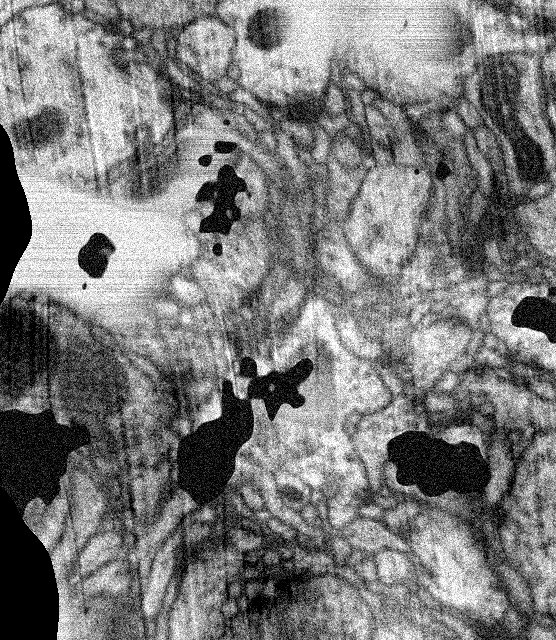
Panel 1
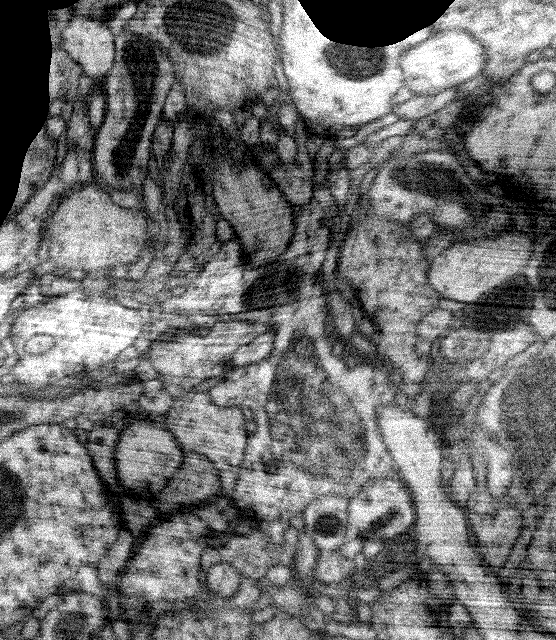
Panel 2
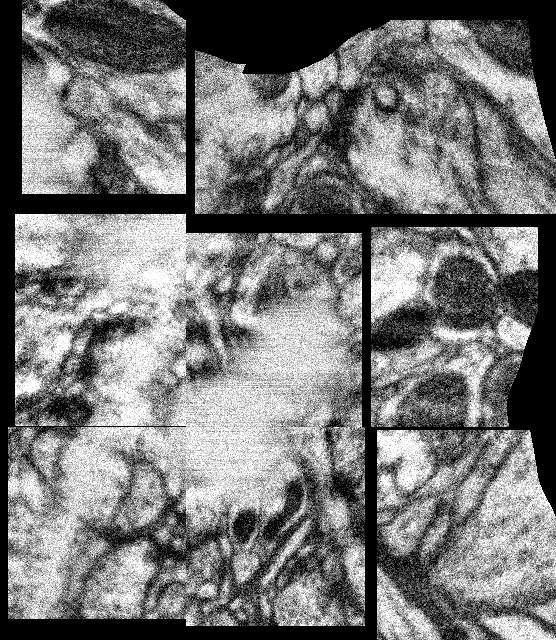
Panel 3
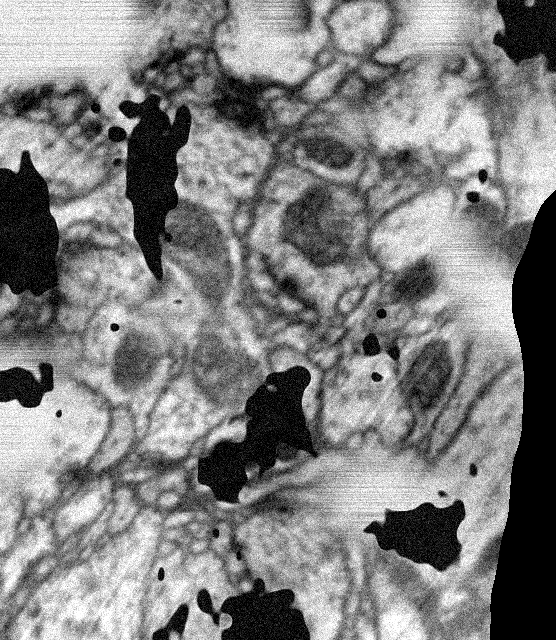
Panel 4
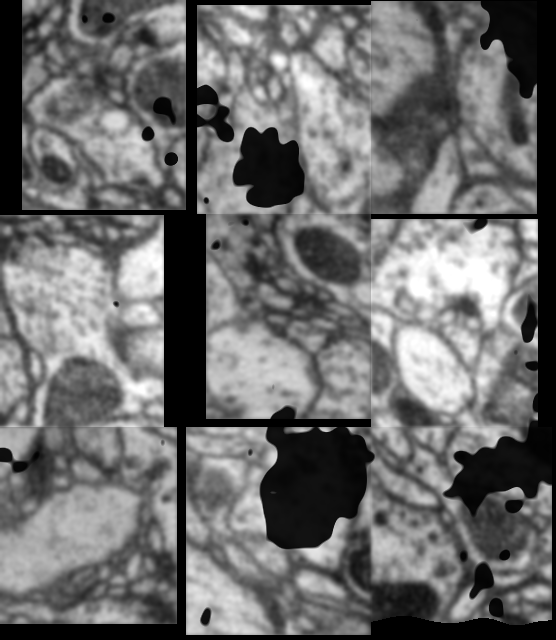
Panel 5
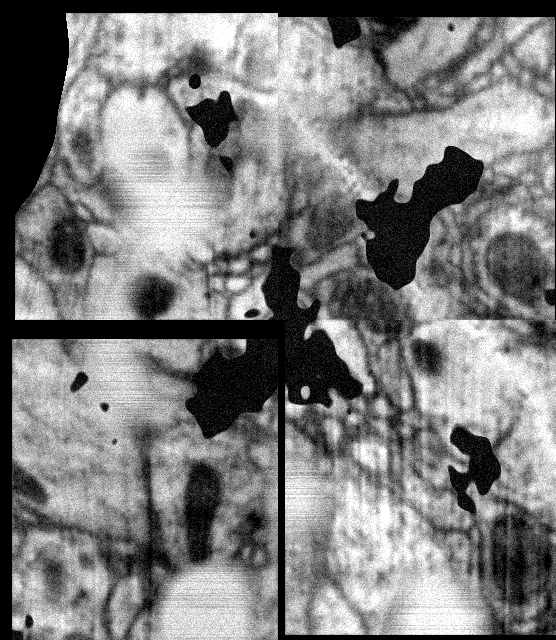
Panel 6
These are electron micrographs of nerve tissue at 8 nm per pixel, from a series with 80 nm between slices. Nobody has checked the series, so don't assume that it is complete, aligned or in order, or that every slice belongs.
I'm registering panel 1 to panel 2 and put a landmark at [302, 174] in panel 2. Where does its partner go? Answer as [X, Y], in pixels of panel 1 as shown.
[333, 166]

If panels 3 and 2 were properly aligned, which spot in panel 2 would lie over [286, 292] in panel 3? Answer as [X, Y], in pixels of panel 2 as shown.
[390, 246]

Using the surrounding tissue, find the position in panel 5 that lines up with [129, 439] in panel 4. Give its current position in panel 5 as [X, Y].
[176, 170]

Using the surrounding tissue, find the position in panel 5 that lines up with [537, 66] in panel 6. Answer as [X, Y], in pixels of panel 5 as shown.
[105, 456]

